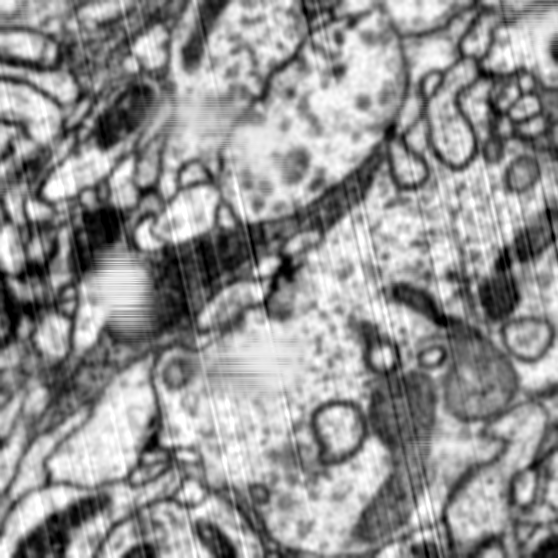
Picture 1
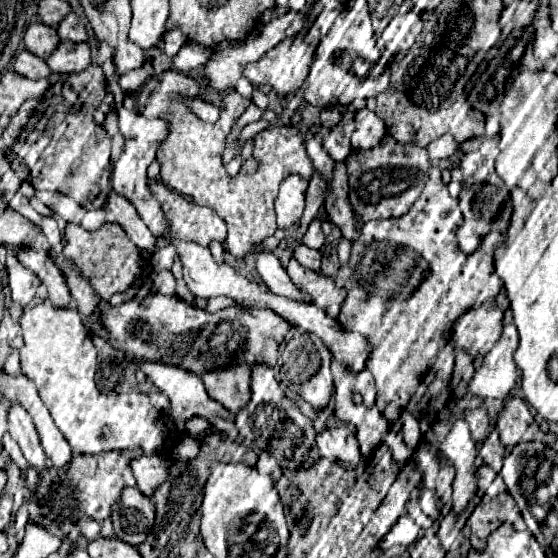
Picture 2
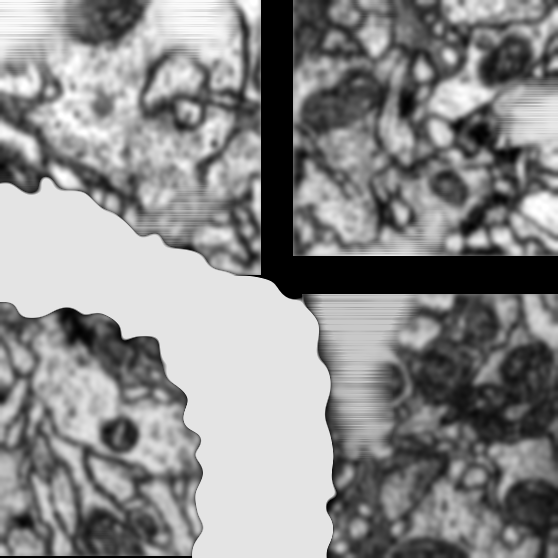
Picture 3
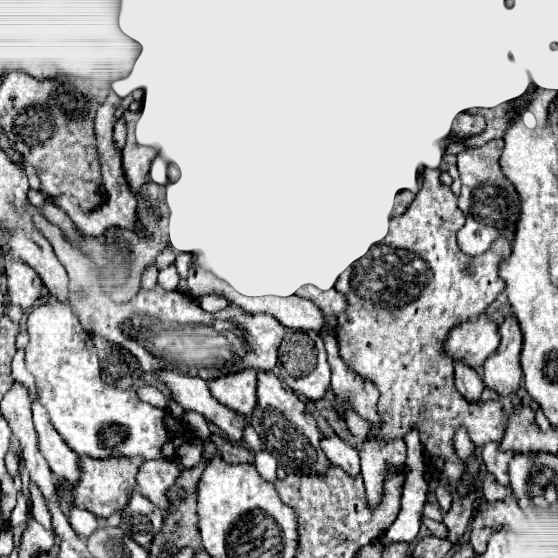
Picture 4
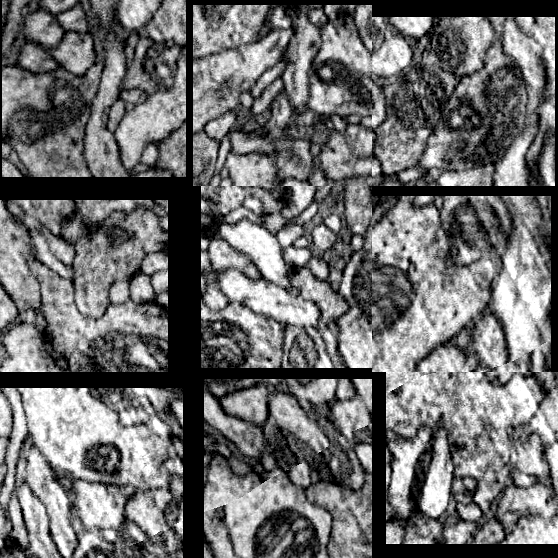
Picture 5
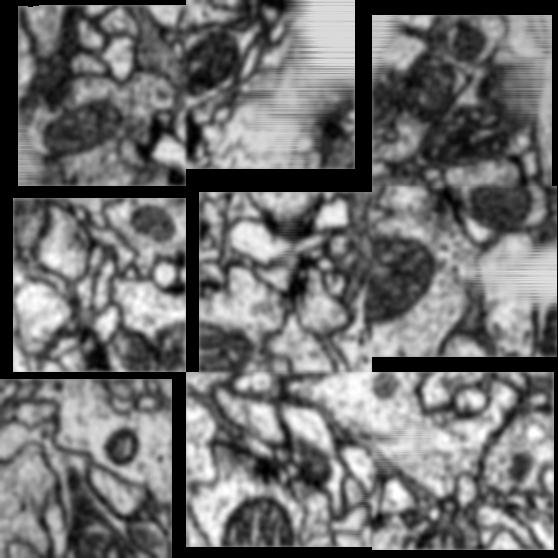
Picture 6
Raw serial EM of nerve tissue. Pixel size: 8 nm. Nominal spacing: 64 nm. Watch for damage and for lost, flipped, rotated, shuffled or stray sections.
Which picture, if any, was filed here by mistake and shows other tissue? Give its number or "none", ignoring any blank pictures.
1

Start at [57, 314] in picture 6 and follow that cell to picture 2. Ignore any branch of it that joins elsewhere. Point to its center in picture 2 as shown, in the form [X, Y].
[24, 286]

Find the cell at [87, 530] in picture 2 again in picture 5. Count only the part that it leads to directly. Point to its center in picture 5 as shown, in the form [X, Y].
[49, 491]

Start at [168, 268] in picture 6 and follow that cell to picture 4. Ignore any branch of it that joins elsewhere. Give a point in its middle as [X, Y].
[149, 280]

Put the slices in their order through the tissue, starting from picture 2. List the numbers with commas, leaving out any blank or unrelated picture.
2, 4, 5, 3, 6

